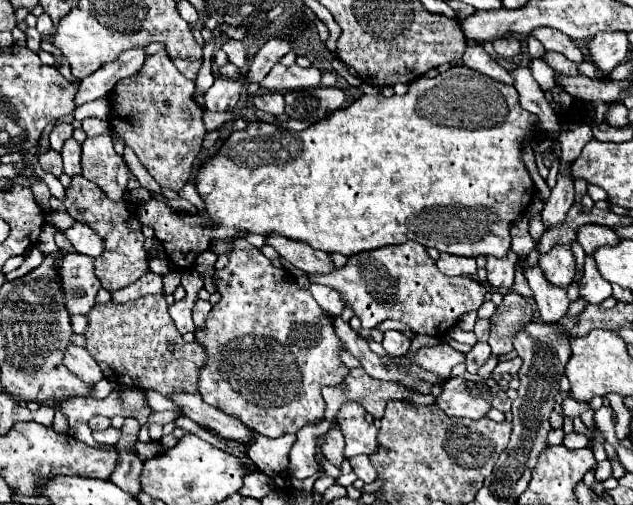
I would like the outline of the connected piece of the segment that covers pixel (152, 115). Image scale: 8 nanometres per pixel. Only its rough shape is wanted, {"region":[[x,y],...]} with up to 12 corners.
{"region":[[165,51],[111,93],[109,123],[181,191],[205,127]]}

